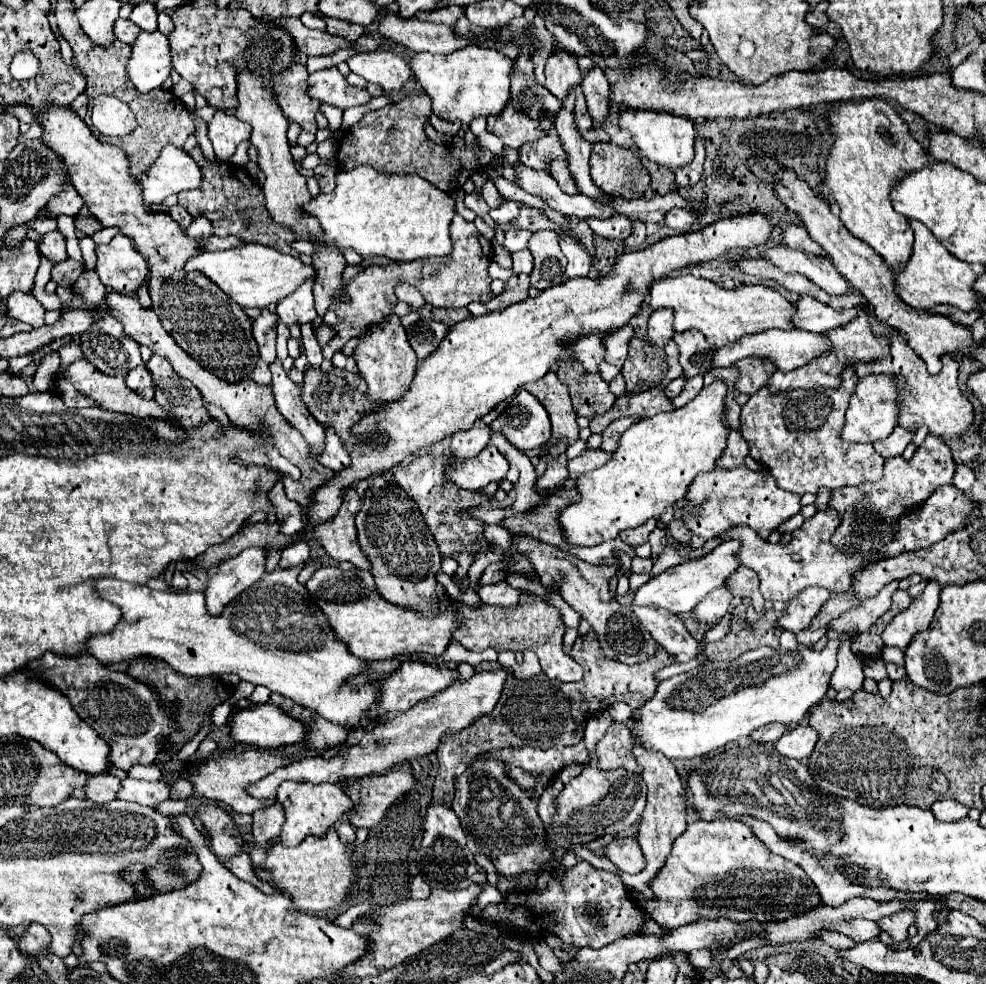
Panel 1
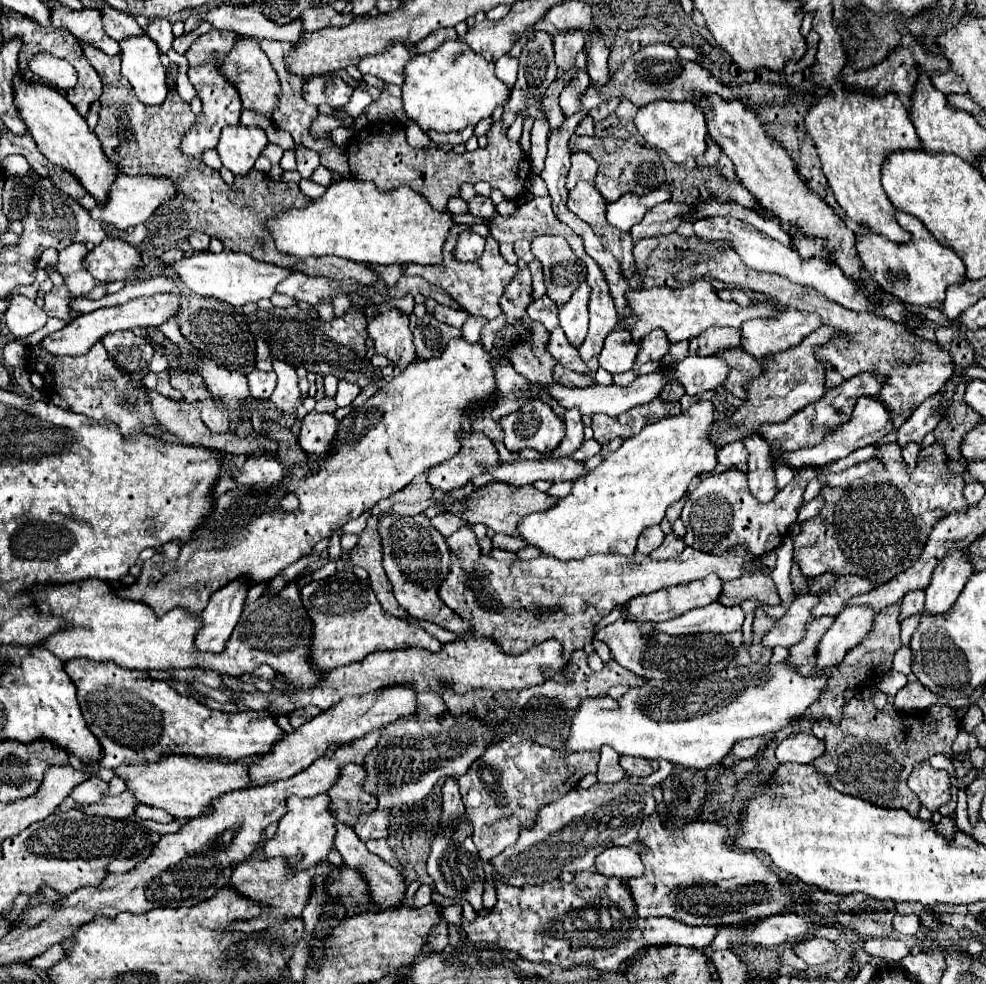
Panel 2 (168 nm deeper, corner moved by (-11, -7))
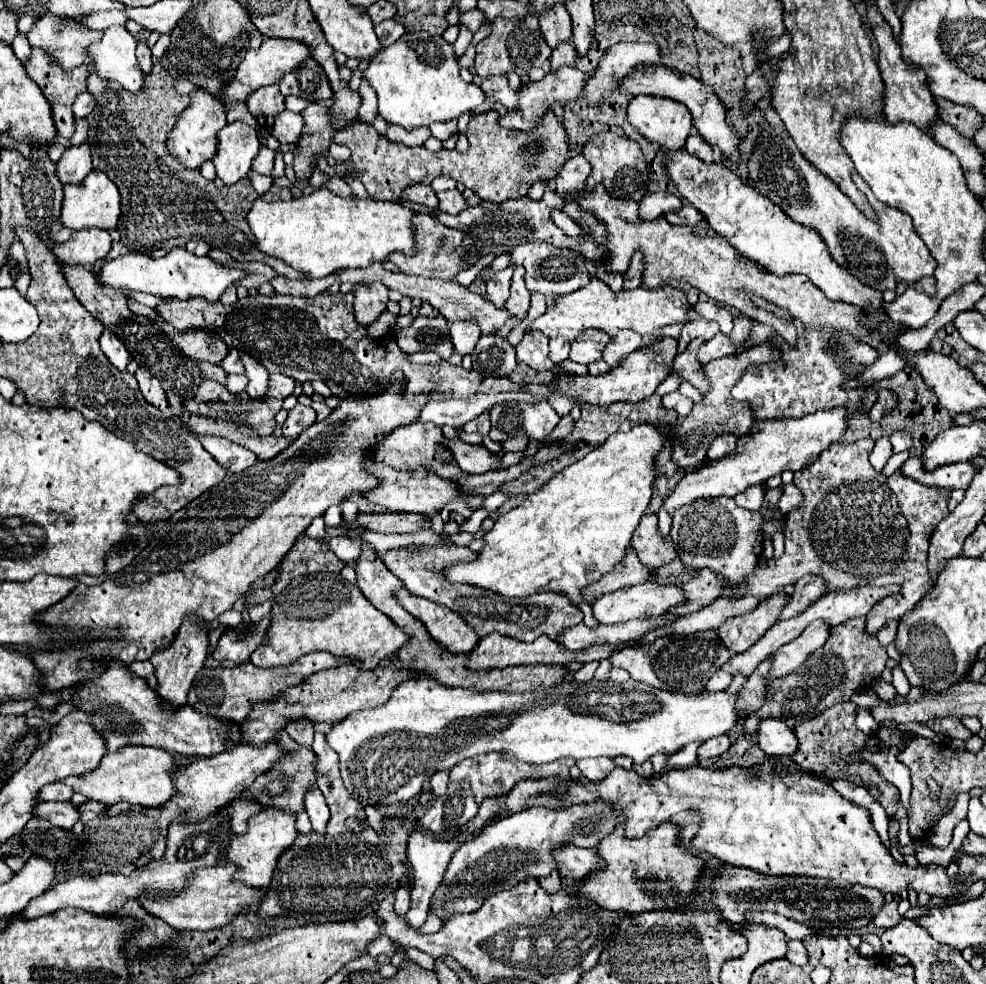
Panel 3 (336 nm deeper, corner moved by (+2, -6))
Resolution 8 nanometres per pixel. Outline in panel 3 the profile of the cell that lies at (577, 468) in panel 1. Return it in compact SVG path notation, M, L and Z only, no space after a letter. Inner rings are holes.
M448 438L442 444L454 454L458 466L468 474L482 474L494 470L496 464L500 462L496 454L482 448L480 444L466 444L462 440L448 440Z

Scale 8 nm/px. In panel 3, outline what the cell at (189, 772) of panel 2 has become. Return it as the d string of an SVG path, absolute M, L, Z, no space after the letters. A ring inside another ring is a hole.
M126 746L122 750L108 752L94 772L82 776L70 776L62 782L68 784L74 792L86 796L88 800L96 800L108 806L116 802L128 802L138 806L162 806L174 794L172 772L176 770L176 766L178 762L166 750L146 746Z

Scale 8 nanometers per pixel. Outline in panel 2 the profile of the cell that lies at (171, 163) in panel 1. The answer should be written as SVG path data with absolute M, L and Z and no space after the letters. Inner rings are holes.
M119 175L111 187L105 207L91 209L91 217L101 223L109 223L109 225L115 225L115 227L127 231L139 223L145 223L155 213L155 209L159 209L163 203L175 199L175 195L179 195L179 189L171 177L165 177L165 175L139 175L139 177Z

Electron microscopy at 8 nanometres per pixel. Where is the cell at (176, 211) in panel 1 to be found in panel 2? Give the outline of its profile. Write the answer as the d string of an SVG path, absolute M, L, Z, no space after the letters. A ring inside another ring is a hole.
M193 231L189 237L187 237L189 245L193 249L207 249L209 247L209 237L203 233L203 231Z

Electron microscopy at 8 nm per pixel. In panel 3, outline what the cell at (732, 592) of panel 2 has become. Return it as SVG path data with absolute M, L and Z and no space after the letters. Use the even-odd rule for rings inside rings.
M700 570L696 578L682 584L682 588L686 590L686 602L682 606L674 606L674 610L668 610L668 614L684 616L684 614L700 610L702 606L710 604L720 594L722 582L726 580L720 574L714 574L710 570Z

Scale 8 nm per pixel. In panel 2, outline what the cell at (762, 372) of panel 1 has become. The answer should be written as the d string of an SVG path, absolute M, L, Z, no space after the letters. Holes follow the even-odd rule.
M727 349L725 351L725 359L731 367L729 377L725 379L723 387L727 391L731 391L733 397L739 399L747 399L747 383L759 375L763 375L763 367L759 365L759 361L747 353L741 353L739 349Z

